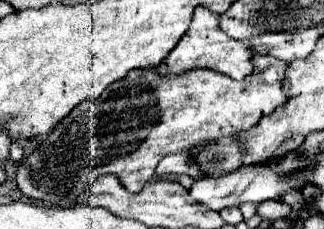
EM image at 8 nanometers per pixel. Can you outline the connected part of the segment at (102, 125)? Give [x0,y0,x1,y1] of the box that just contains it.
[16,54,286,208]

